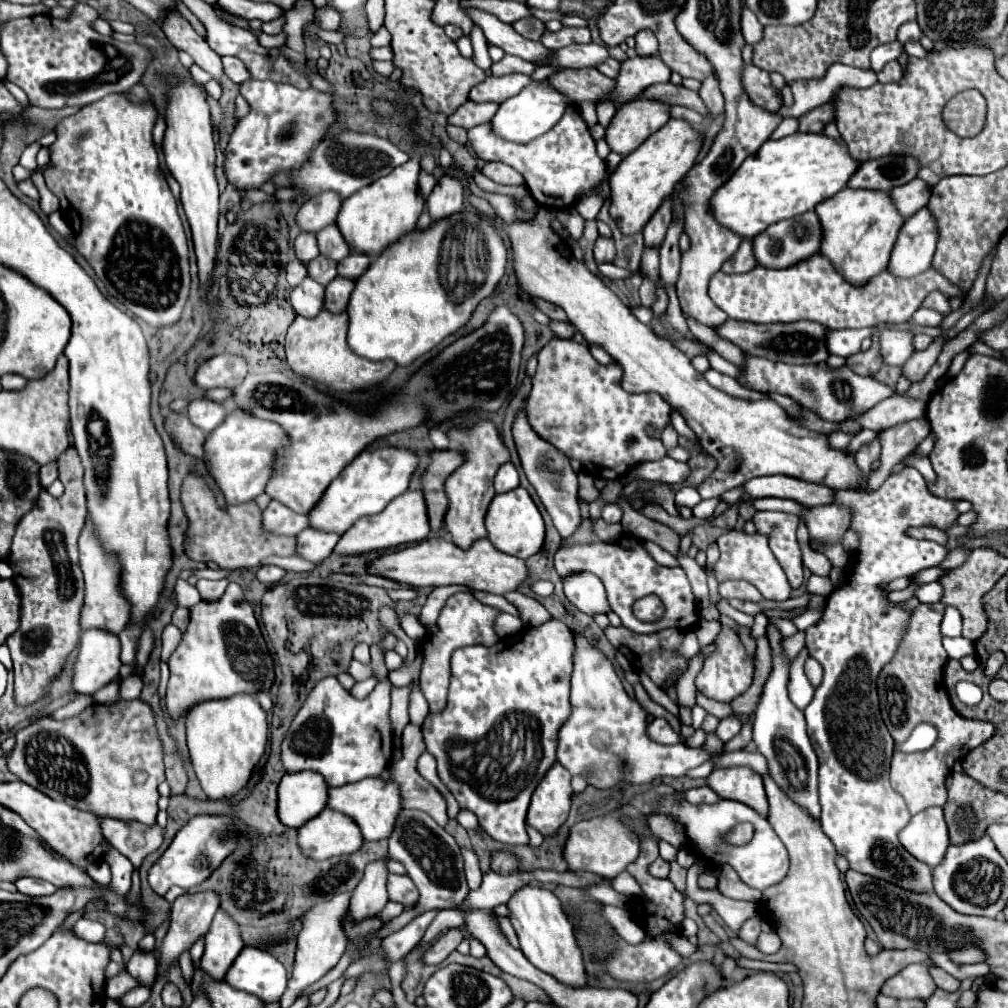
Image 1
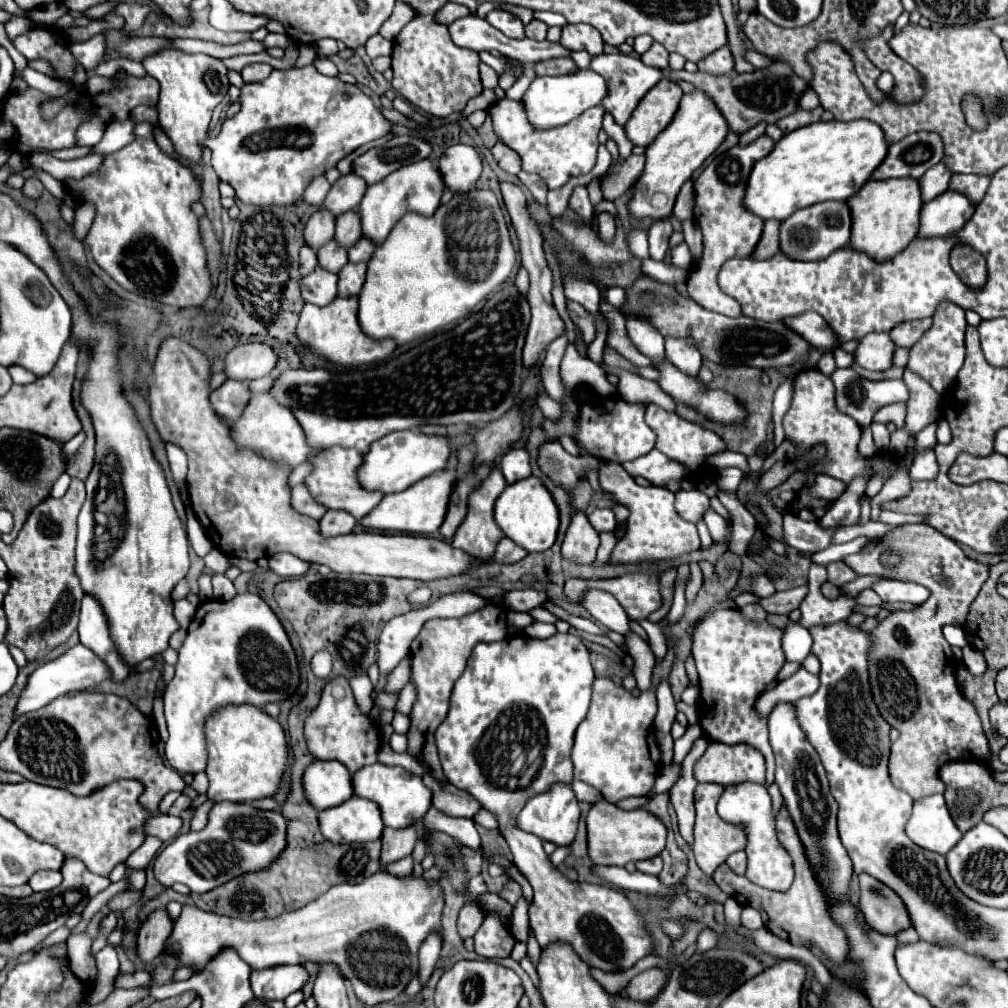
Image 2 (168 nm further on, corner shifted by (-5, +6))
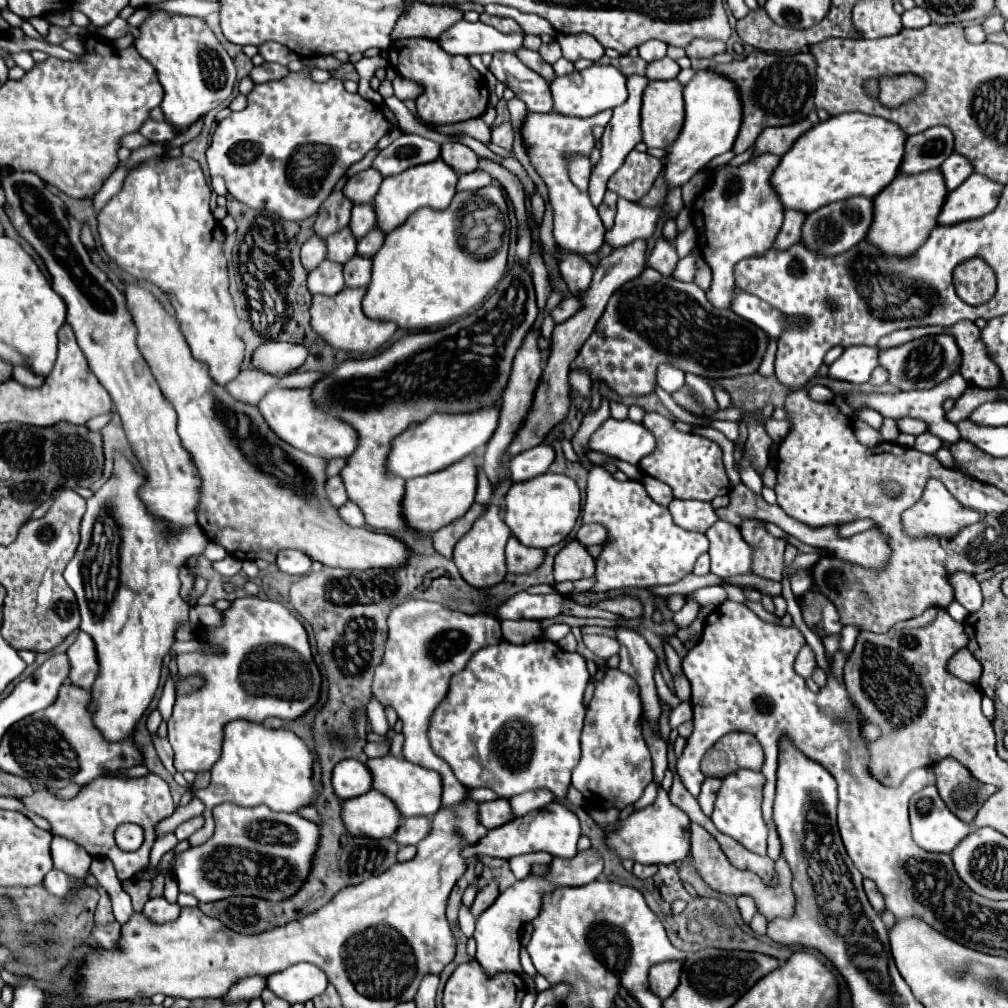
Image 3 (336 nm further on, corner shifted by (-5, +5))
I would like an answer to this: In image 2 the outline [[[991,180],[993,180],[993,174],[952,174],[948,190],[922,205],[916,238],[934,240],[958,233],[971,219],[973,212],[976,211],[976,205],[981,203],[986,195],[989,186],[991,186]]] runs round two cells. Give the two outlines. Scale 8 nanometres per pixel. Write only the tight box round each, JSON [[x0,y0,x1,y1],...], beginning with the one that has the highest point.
[[948,174,993,205],[916,190,976,240]]

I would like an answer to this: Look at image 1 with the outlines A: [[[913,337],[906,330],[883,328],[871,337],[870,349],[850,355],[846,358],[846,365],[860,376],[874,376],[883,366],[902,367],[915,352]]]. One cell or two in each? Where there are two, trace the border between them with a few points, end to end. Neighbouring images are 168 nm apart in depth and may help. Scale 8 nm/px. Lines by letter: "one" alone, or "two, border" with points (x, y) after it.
A: two, border (878, 333), (878, 349), (884, 365)

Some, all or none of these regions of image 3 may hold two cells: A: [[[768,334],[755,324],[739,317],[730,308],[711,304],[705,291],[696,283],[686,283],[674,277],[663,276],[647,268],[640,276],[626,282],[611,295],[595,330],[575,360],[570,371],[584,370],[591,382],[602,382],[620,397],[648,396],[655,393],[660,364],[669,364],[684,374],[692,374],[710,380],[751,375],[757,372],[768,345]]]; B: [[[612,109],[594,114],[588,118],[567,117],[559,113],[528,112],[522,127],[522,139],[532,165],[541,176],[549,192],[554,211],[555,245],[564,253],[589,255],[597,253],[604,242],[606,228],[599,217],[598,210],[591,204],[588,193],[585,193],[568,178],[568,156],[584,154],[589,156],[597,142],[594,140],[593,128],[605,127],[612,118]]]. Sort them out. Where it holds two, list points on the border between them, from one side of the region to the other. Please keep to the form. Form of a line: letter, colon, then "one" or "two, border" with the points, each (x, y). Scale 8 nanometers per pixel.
A: one
B: one

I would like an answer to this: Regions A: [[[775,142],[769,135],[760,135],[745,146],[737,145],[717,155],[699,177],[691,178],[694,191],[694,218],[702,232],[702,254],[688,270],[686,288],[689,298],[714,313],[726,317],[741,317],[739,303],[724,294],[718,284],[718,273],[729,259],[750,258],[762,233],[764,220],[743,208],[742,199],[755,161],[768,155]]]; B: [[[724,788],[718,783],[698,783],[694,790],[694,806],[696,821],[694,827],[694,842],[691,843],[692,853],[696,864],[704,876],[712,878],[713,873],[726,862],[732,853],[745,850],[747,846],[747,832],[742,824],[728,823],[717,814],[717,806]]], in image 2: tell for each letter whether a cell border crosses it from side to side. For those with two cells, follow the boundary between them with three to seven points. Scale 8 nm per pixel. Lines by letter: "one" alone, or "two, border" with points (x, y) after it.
A: one
B: one

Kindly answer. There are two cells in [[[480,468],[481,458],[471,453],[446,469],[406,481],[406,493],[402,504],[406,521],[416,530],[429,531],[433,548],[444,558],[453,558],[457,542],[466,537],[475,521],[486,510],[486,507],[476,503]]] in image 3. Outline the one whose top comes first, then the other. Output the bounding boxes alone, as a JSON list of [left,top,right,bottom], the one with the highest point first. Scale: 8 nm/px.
[[402,453,481,533],[430,503,486,559]]

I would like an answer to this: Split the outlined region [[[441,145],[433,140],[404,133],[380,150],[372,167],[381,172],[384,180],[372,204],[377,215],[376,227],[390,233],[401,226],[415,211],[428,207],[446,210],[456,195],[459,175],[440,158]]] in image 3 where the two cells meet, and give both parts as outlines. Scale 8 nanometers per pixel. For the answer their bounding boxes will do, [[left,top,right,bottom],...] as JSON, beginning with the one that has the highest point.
[[372,133,441,177],[372,157,459,233]]

